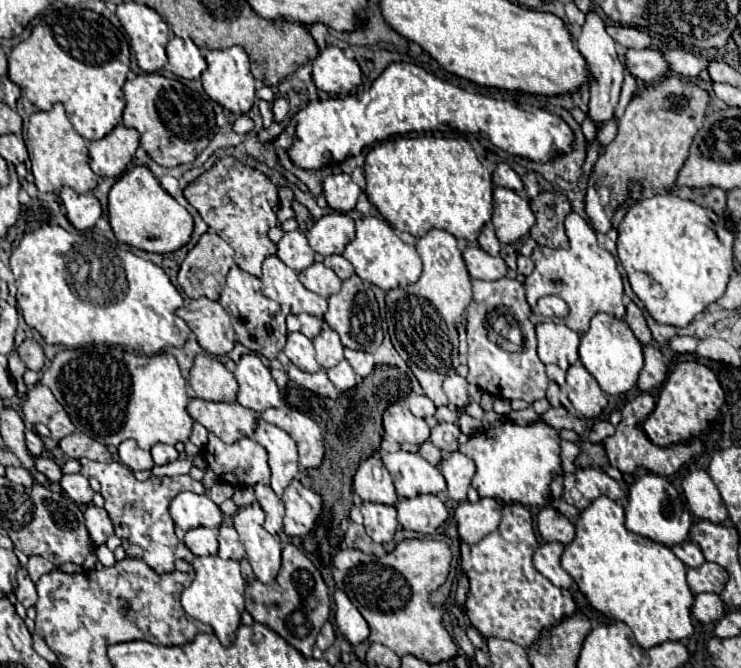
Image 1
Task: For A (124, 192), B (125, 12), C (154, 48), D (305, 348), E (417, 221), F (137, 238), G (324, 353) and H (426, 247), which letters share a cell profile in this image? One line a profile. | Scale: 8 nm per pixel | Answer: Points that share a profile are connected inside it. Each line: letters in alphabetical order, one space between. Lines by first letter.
A F
B C
D
E
G
H

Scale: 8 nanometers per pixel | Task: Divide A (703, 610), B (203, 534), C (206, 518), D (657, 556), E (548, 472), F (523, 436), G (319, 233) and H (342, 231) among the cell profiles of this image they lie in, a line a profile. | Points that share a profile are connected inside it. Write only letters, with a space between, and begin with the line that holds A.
A
B
C
D
E F
G H

